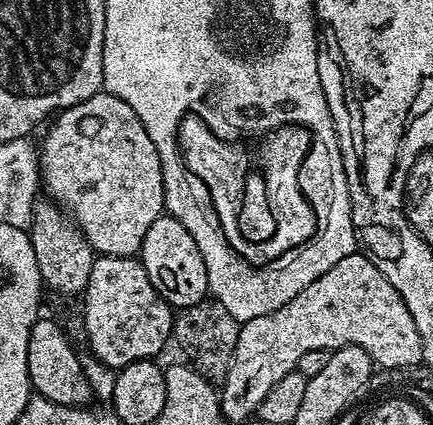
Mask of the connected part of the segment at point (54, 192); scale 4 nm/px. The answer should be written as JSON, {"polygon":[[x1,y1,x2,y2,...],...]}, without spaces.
{"polygon":[[104,92,60,111,52,122,45,143,39,146,44,193,46,190,46,195,77,223,98,255,134,257,140,251,143,236,147,236,147,228,165,214,163,168,147,128,139,124,139,116,131,112,128,104]]}

